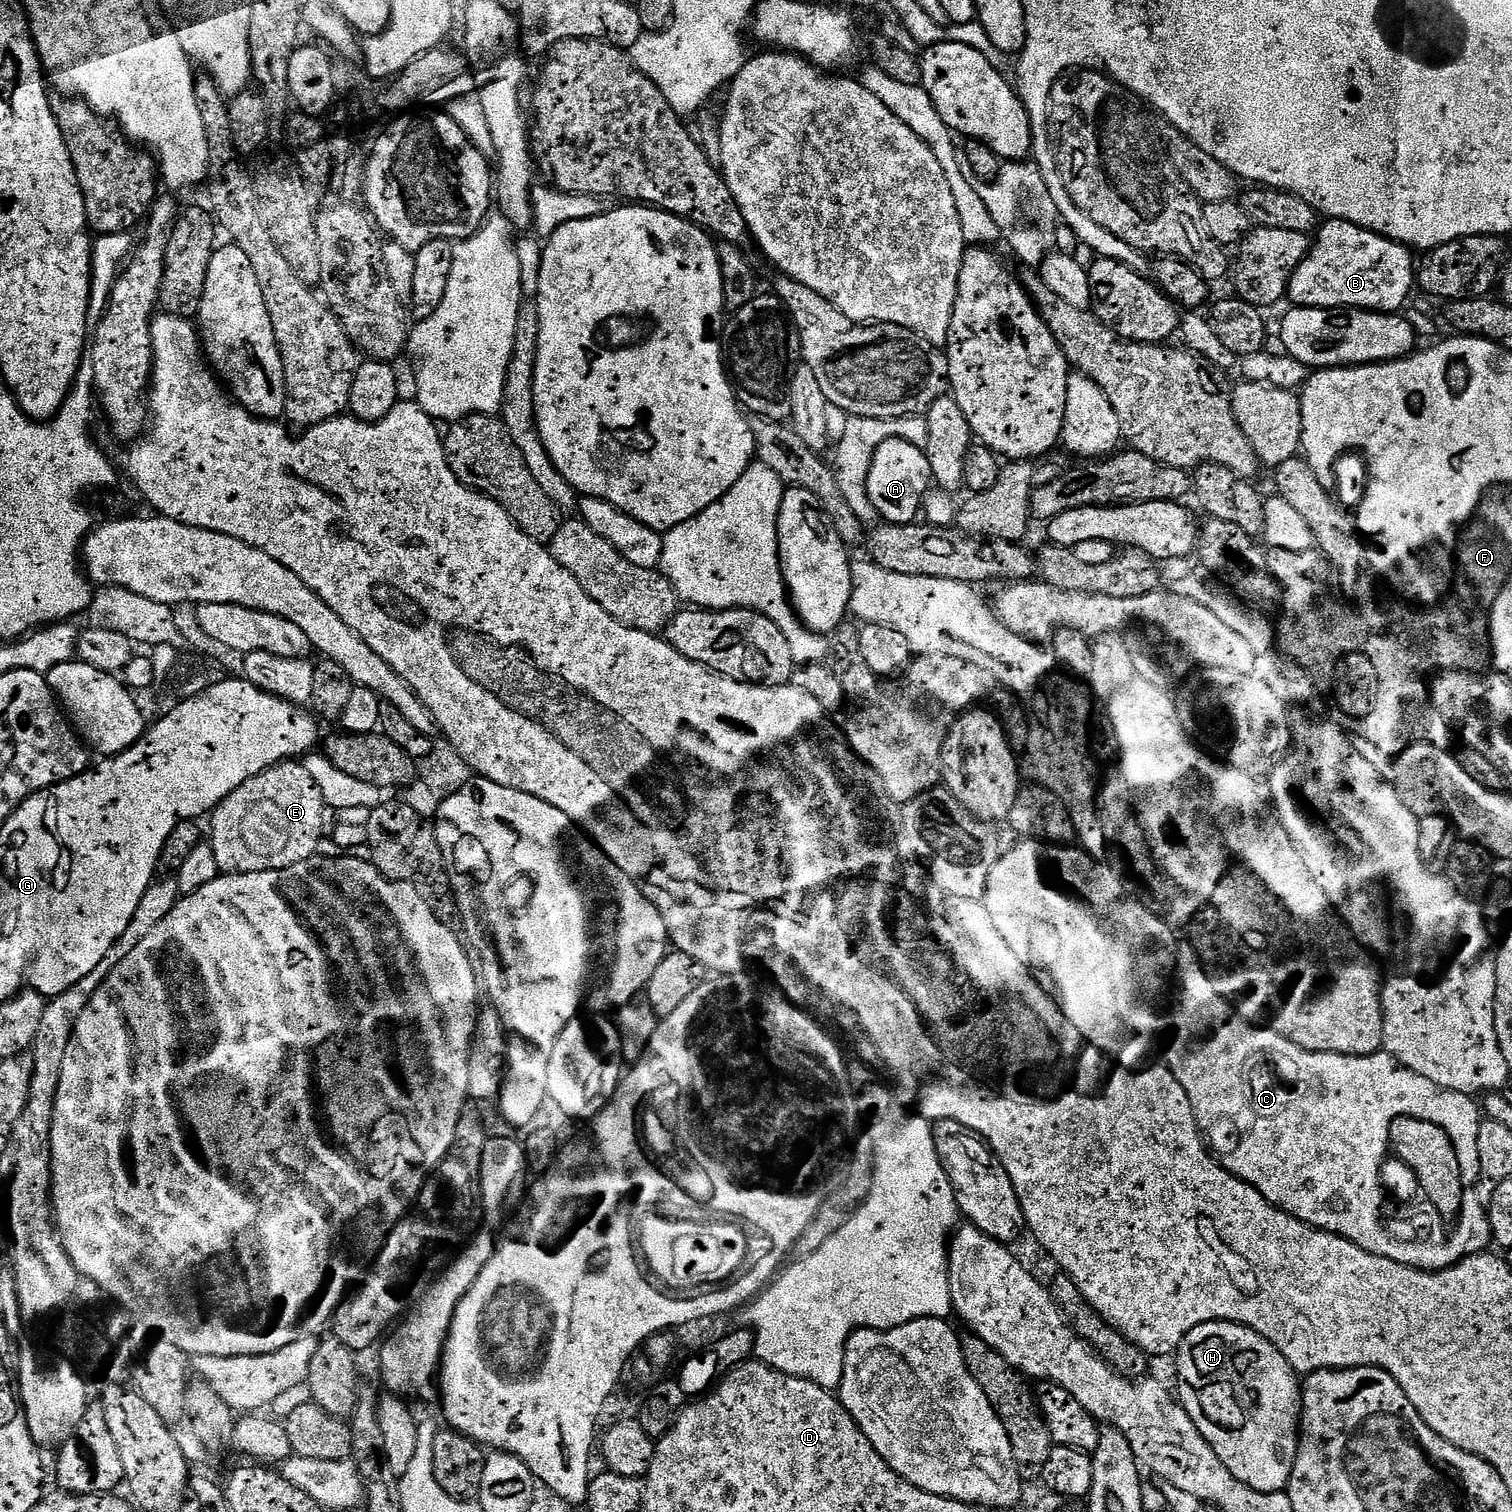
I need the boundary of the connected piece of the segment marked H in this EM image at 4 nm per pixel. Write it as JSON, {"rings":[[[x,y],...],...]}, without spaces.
{"rings":[[[1215,1320],[1214,1322],[1206,1322],[1202,1326],[1194,1326],[1194,1330],[1190,1330],[1190,1334],[1186,1334],[1186,1338],[1176,1349],[1174,1359],[1176,1359],[1175,1395],[1178,1397],[1181,1406],[1186,1410],[1186,1414],[1190,1414],[1194,1426],[1198,1426],[1198,1430],[1204,1435],[1206,1442],[1218,1454],[1221,1462],[1227,1466],[1229,1474],[1235,1480],[1240,1481],[1241,1484],[1253,1488],[1255,1492],[1283,1493],[1287,1489],[1288,1479],[1296,1461],[1296,1451],[1300,1445],[1300,1394],[1302,1391],[1298,1373],[1286,1362],[1284,1355],[1266,1338],[1262,1338],[1257,1332],[1247,1328],[1246,1325]]]}

